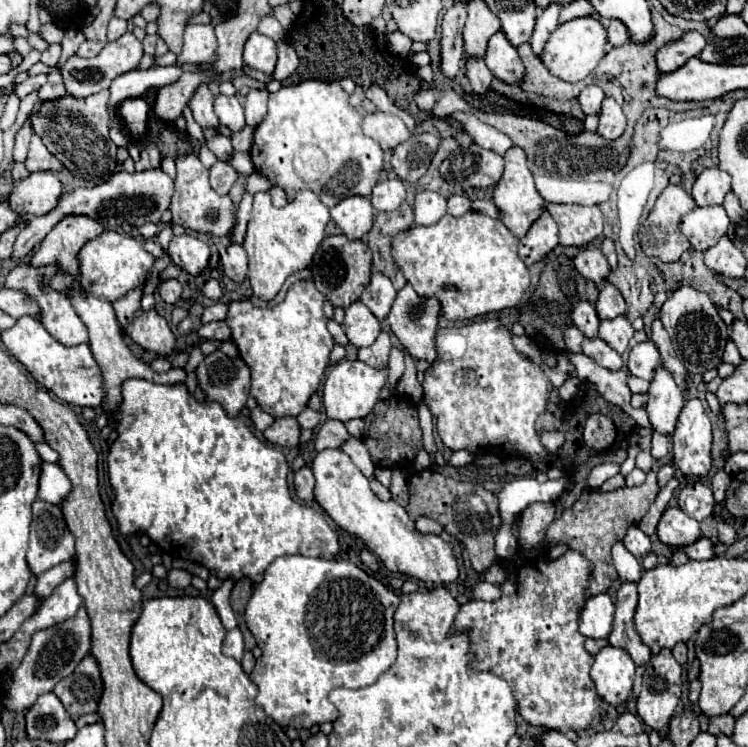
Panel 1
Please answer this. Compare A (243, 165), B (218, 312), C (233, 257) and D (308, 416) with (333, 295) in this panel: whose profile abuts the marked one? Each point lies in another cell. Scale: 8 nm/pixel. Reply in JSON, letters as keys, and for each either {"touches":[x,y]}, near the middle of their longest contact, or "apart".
{"A":"apart","B":"apart","C":"apart","D":"apart"}

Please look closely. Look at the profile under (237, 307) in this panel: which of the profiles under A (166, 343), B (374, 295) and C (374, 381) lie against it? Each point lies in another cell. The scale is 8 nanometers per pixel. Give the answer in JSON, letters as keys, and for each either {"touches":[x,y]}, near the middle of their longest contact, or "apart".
{"A":"apart","B":"apart","C":{"touches":[323,378]}}

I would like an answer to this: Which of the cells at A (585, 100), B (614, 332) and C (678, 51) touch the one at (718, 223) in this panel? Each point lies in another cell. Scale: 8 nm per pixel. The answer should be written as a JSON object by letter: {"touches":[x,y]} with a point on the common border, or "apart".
{"A":"apart","B":"apart","C":"apart"}

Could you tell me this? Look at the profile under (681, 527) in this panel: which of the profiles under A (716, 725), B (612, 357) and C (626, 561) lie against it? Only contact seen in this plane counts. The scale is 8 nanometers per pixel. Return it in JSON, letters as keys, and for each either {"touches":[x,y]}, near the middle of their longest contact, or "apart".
{"A":"apart","B":"apart","C":"apart"}

